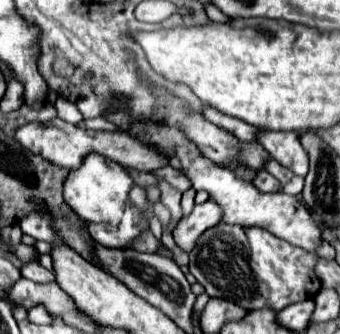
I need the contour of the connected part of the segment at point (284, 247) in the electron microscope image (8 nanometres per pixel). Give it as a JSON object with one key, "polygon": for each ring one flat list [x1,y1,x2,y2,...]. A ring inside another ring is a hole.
{"polygon":[[219,223,207,229,189,253,189,273,203,285,209,297,229,299,245,311,273,307,285,309,291,303,305,301,317,295,321,281,315,275,317,253,289,245,265,229,245,229,239,225]]}

